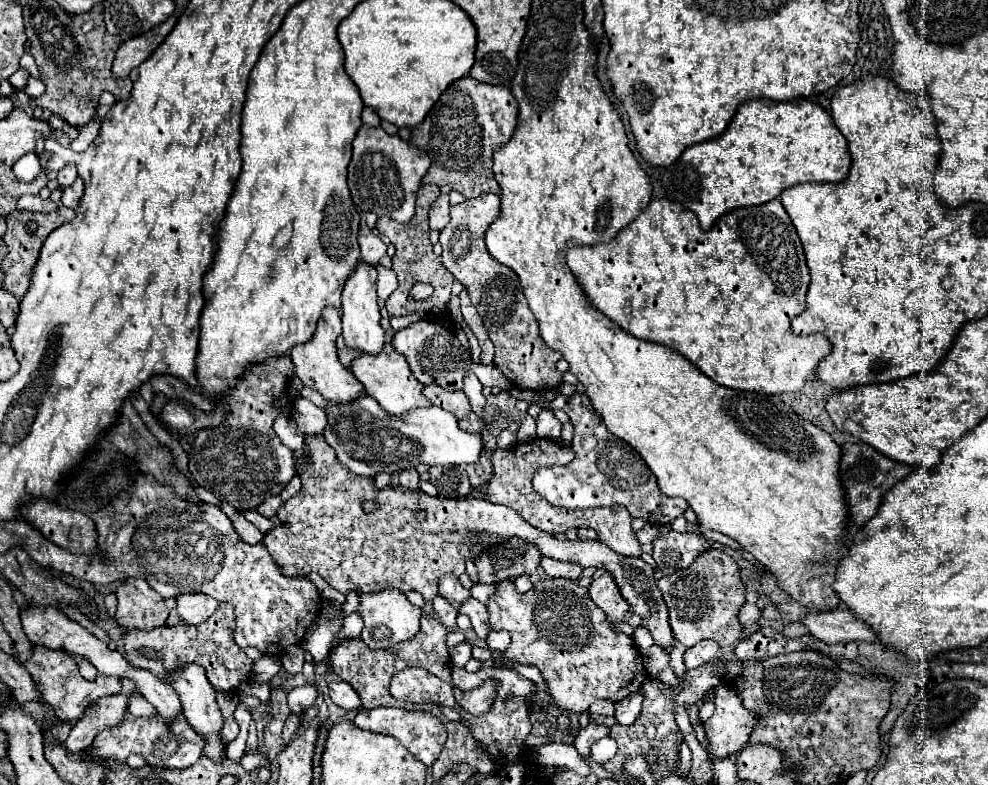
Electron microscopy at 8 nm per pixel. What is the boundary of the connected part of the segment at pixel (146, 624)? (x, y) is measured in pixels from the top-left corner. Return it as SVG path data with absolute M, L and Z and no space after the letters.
M128 578L116 588L118 612L116 622L124 628L154 630L166 624L168 610L162 604L162 596L150 588L142 578Z

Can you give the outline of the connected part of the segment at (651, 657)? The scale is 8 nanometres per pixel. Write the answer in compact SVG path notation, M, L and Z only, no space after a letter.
M652 644L652 646L648 648L648 652L644 654L644 660L646 660L648 674L650 674L652 678L654 678L654 674L658 674L662 668L666 668L668 662L670 662L668 654L666 654L662 648L658 648L656 644Z

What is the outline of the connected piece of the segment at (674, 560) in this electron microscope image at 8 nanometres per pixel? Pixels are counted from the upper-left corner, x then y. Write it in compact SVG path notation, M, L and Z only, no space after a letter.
M668 532L654 540L652 558L662 574L674 572L678 568L686 568L698 554L710 550L712 546L698 532Z

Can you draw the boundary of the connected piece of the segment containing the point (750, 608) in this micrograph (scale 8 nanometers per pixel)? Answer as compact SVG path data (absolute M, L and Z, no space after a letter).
M746 602L744 608L742 608L742 614L740 614L740 622L744 624L744 628L750 628L750 626L754 626L760 620L760 616L762 616L760 608L756 604L748 604Z

